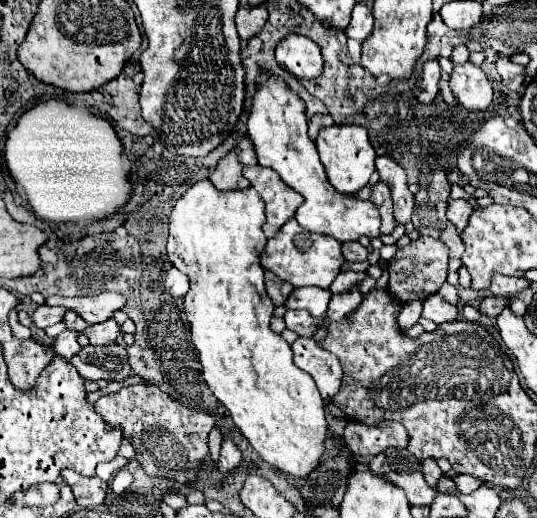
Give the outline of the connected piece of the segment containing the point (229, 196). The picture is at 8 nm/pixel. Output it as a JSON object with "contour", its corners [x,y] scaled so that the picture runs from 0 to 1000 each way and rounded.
{"contour":[[[382,342],[374,349],[367,349],[363,357],[356,357],[330,388],[330,396],[322,400],[318,407],[318,419],[315,419],[315,465],[311,465],[311,492],[315,492],[315,504],[322,515],[330,515],[337,527],[345,527],[356,542],[356,554],[348,562],[348,569],[341,573],[341,600],[345,600],[345,612],[348,612],[348,624],[356,631],[382,631],[382,674],[408,674],[415,678],[419,685],[419,708],[423,708],[423,732],[412,732],[404,724],[400,732],[400,716],[382,716],[382,732],[389,739],[389,747],[400,743],[400,736],[412,739],[412,751],[419,751],[419,739],[453,739],[449,736],[449,724],[456,728],[456,847],[471,859],[471,867],[486,878],[486,886],[493,886],[501,898],[508,898],[512,905],[527,909],[527,913],[538,913],[546,921],[572,921],[572,913],[579,913],[587,902],[590,902],[590,890],[601,875],[601,851],[609,844],[609,817],[605,817],[605,778],[598,770],[598,763],[590,759],[590,743],[583,739],[583,732],[561,716],[549,701],[546,701],[546,678],[538,670],[538,662],[512,639],[505,639],[505,612],[508,612],[508,581],[505,573],[497,569],[497,558],[493,558],[493,523],[486,519],[486,512],[479,508],[479,488],[490,481],[497,458],[490,450],[490,434],[493,434],[493,392],[490,384],[482,380],[482,373],[464,361],[464,365],[438,365],[438,369],[408,369],[397,361],[397,353]]]}

